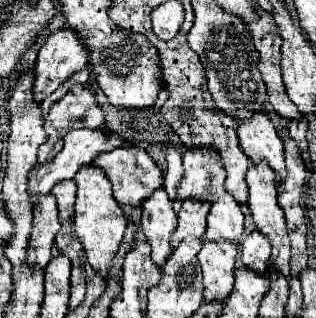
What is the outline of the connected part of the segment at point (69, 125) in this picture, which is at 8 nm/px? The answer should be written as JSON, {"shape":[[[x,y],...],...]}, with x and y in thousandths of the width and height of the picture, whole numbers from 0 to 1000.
{"shape":[[[234,270],[196,314],[165,327],[139,377],[152,453],[133,453],[114,516],[146,516],[165,491],[177,491],[196,465],[196,434],[241,403],[335,409],[329,358],[278,270]]]}

